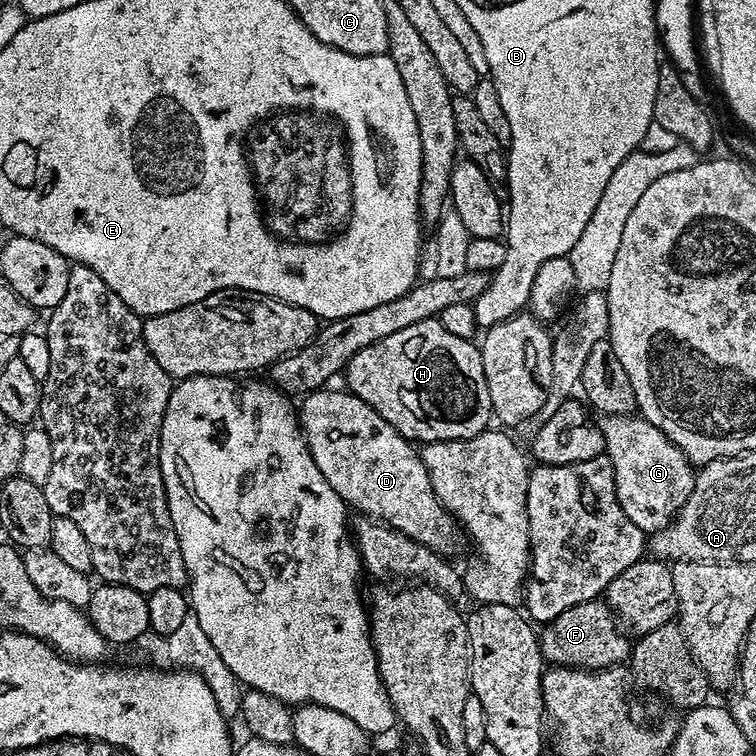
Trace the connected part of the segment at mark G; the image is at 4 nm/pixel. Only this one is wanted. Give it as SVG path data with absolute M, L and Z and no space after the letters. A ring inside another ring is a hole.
M639 414L627 416L601 415L598 427L604 439L604 450L614 470L614 486L618 494L618 502L622 510L626 510L626 518L638 526L646 534L655 534L661 529L673 523L674 517L688 499L696 485L697 469L686 458L686 454L658 426L654 426L649 420Z

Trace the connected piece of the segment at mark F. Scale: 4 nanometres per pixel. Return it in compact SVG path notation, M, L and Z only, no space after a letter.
M600 598L562 610L558 618L539 629L538 635L540 653L549 665L557 668L611 668L623 665L632 655L633 641L629 633L622 630L612 609Z

